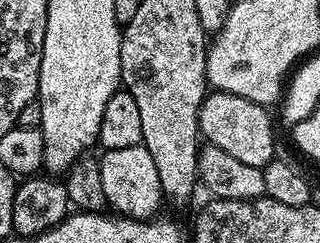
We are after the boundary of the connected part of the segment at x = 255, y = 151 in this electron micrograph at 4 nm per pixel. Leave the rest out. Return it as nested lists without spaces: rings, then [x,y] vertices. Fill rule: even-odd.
[[[213,90],[205,95],[204,104],[198,113],[200,134],[211,146],[230,153],[230,157],[263,168],[277,154],[276,135],[272,132],[272,119],[268,116],[269,108],[263,103],[246,101],[234,93]]]

